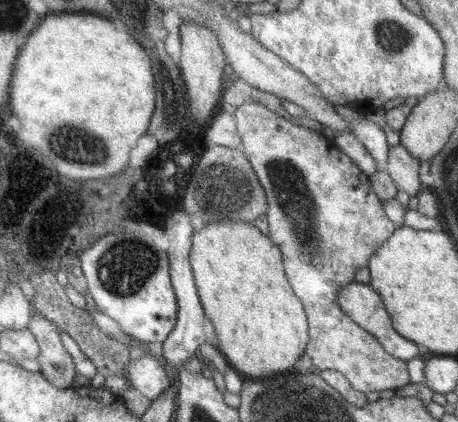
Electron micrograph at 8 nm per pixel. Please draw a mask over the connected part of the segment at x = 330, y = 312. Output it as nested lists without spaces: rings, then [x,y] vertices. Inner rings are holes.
[[[250,101],[250,103],[236,107],[236,111],[234,111],[233,115],[236,122],[236,131],[238,131],[241,138],[241,144],[243,147],[242,151],[253,166],[254,172],[256,173],[256,176],[260,184],[263,186],[267,196],[268,210],[266,212],[266,216],[268,218],[270,232],[269,237],[272,239],[274,244],[280,247],[280,251],[282,251],[282,260],[286,276],[294,294],[301,300],[301,303],[305,308],[305,313],[308,316],[309,343],[306,344],[304,354],[306,354],[306,356],[310,356],[310,360],[312,360],[314,368],[318,368],[320,371],[331,369],[340,372],[348,380],[348,383],[352,386],[352,388],[359,390],[359,392],[364,394],[369,392],[379,393],[382,390],[395,390],[407,386],[410,383],[410,380],[406,361],[396,359],[388,352],[385,352],[385,349],[381,346],[379,341],[374,336],[370,335],[370,332],[367,332],[364,328],[358,326],[358,324],[356,324],[350,316],[342,311],[342,307],[340,307],[340,305],[338,305],[338,301],[336,301],[338,290],[340,290],[340,288],[344,288],[346,284],[355,282],[354,278],[357,268],[367,267],[368,262],[370,262],[370,256],[372,256],[374,252],[376,252],[376,250],[378,250],[378,248],[380,248],[380,246],[382,246],[382,244],[384,244],[384,242],[392,236],[392,232],[396,229],[396,224],[394,224],[393,220],[390,220],[385,213],[381,198],[374,192],[369,177],[366,176],[360,168],[358,168],[357,164],[354,164],[354,161],[345,152],[336,148],[332,139],[328,136],[323,133],[312,131],[306,127],[298,126],[297,124],[292,123],[289,119],[272,112],[258,101]]]

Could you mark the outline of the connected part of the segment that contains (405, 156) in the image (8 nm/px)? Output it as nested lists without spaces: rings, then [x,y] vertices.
[[[404,146],[390,147],[384,170],[392,176],[398,190],[414,197],[427,187],[427,181],[418,174],[419,168],[420,160],[406,151]]]

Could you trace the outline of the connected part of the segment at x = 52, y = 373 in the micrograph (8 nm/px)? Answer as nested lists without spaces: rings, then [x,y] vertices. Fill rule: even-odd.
[[[34,313],[27,330],[35,337],[40,348],[38,363],[41,374],[56,388],[74,387],[76,374],[73,359],[61,342],[61,334],[56,332],[52,322]]]

